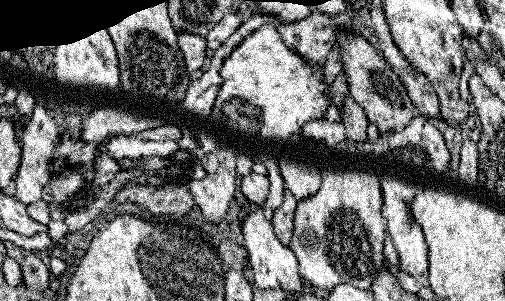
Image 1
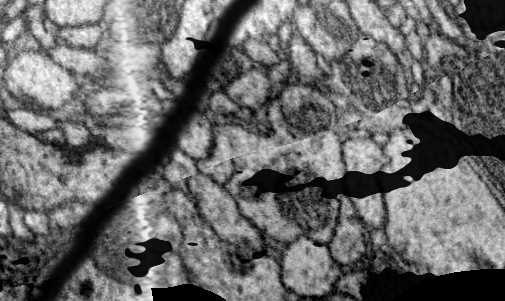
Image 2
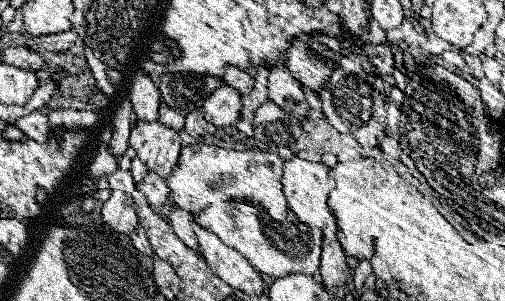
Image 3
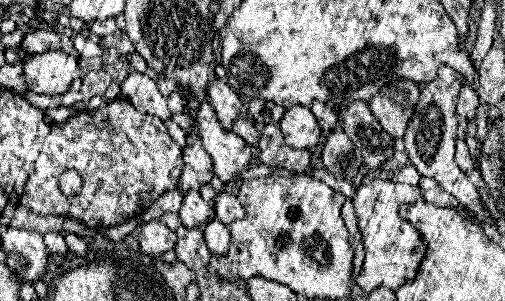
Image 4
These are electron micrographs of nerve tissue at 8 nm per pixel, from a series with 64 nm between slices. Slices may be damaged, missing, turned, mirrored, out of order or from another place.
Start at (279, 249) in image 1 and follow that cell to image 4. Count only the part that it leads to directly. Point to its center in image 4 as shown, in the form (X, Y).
(276, 299)

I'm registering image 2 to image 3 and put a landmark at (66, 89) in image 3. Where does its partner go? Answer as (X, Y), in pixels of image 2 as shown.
(102, 88)

